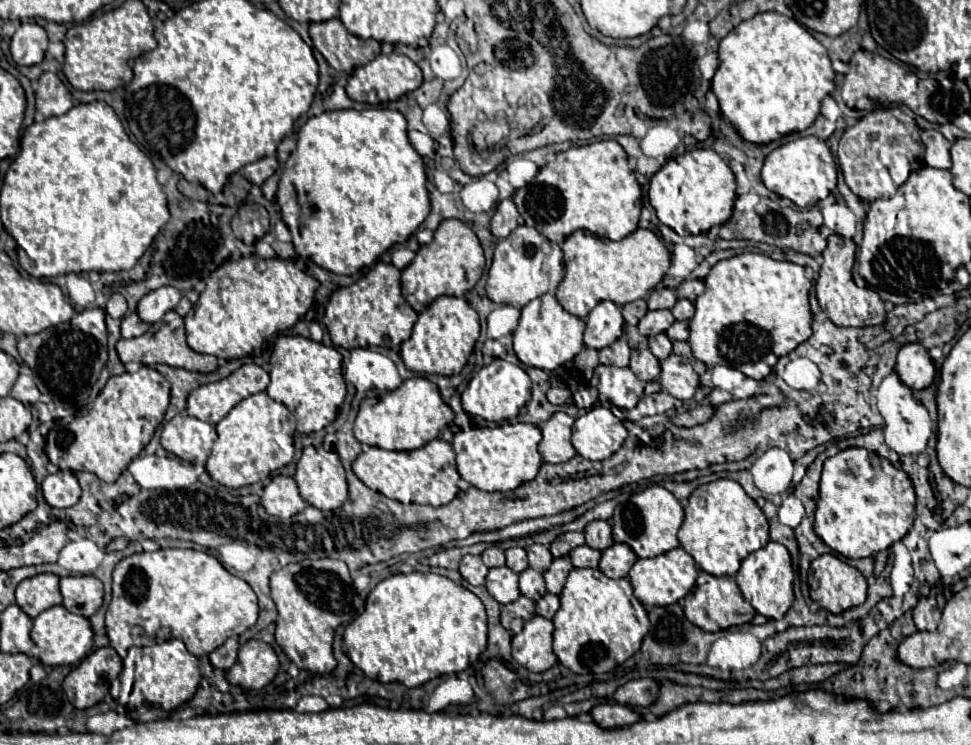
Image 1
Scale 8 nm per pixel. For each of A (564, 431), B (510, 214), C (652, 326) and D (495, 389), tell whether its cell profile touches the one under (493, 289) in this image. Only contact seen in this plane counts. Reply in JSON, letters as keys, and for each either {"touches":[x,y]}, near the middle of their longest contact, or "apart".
{"A":"apart","B":{"touches":[509,233]},"C":"apart","D":"apart"}

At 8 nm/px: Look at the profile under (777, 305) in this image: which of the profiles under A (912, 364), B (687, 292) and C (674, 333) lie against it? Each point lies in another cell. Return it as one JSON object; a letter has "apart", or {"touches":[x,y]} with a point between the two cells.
{"A":"apart","B":{"touches":[702,292]},"C":{"touches":[689,330]}}

